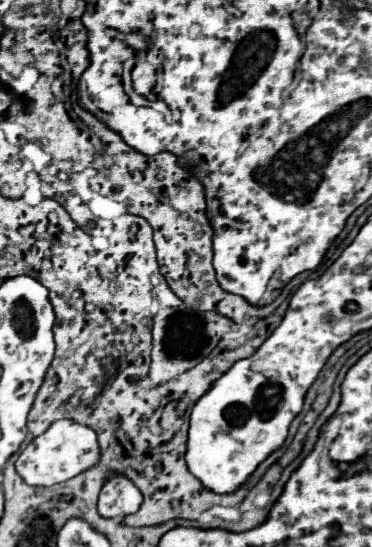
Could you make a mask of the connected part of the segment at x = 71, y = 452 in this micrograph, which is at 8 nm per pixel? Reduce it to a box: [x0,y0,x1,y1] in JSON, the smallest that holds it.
[16,420,100,486]

